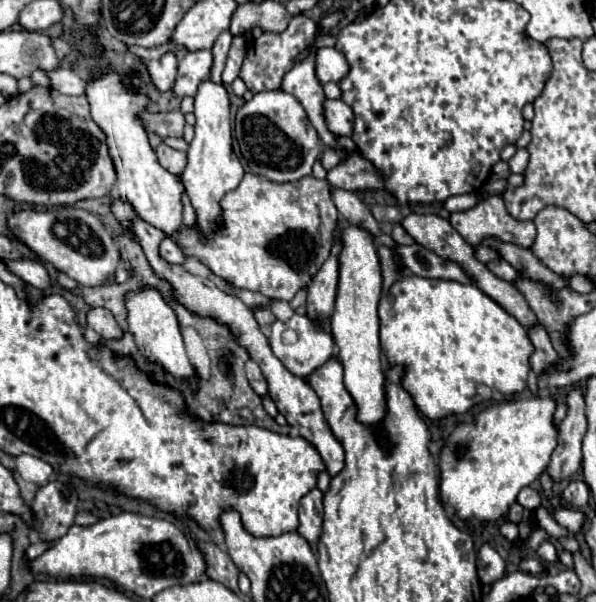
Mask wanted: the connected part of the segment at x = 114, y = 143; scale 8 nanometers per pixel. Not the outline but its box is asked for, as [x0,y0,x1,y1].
[84,67,184,235]

